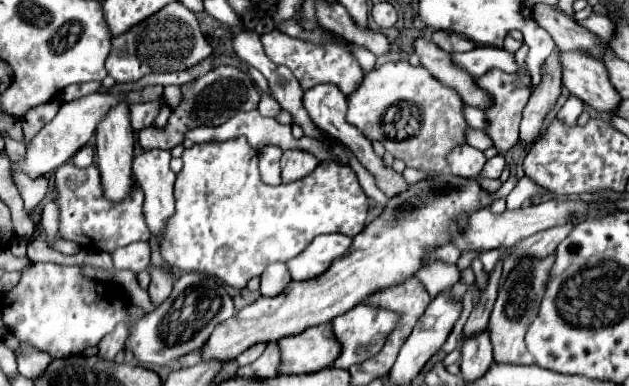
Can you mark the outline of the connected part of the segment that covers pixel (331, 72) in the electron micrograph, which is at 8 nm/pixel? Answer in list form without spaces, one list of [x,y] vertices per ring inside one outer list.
[[[277,29],[263,33],[260,39],[263,41],[267,57],[277,65],[289,67],[303,89],[311,89],[313,85],[319,85],[319,83],[335,83],[345,95],[349,95],[351,91],[357,89],[357,83],[361,83],[361,79],[363,79],[363,71],[361,71],[359,63],[349,55],[349,49],[343,45],[329,43],[329,45],[317,47],[317,45],[305,43],[301,39],[291,39],[285,33],[278,32]]]

